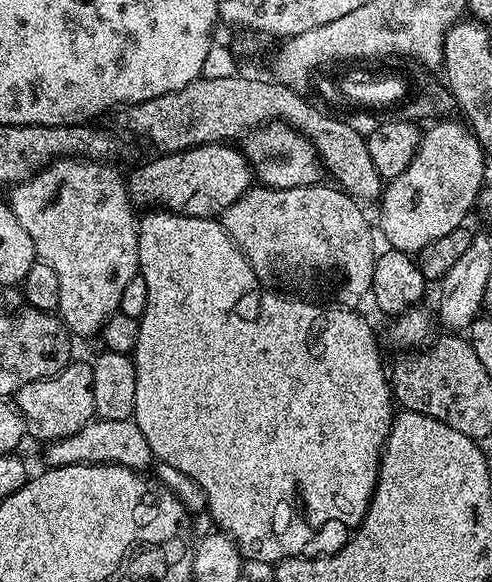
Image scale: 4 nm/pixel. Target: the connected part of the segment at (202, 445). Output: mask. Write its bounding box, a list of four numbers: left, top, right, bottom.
[132,210,396,565]

